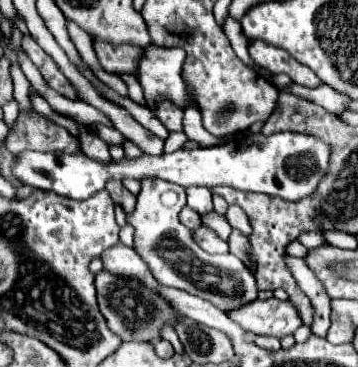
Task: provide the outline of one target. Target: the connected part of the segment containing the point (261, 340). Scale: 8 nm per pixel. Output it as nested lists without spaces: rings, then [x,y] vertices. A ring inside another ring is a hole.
[[[256,335],[256,345],[262,349],[268,349],[268,351],[276,351],[276,349],[280,349],[280,339],[274,339],[268,335]]]

